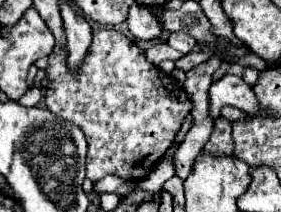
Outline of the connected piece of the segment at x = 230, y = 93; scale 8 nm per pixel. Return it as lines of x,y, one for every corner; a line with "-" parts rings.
225,75
219,81
211,83
209,93
209,117
219,117
225,105
233,105
249,115
265,115
265,107
257,103
253,89
237,75

